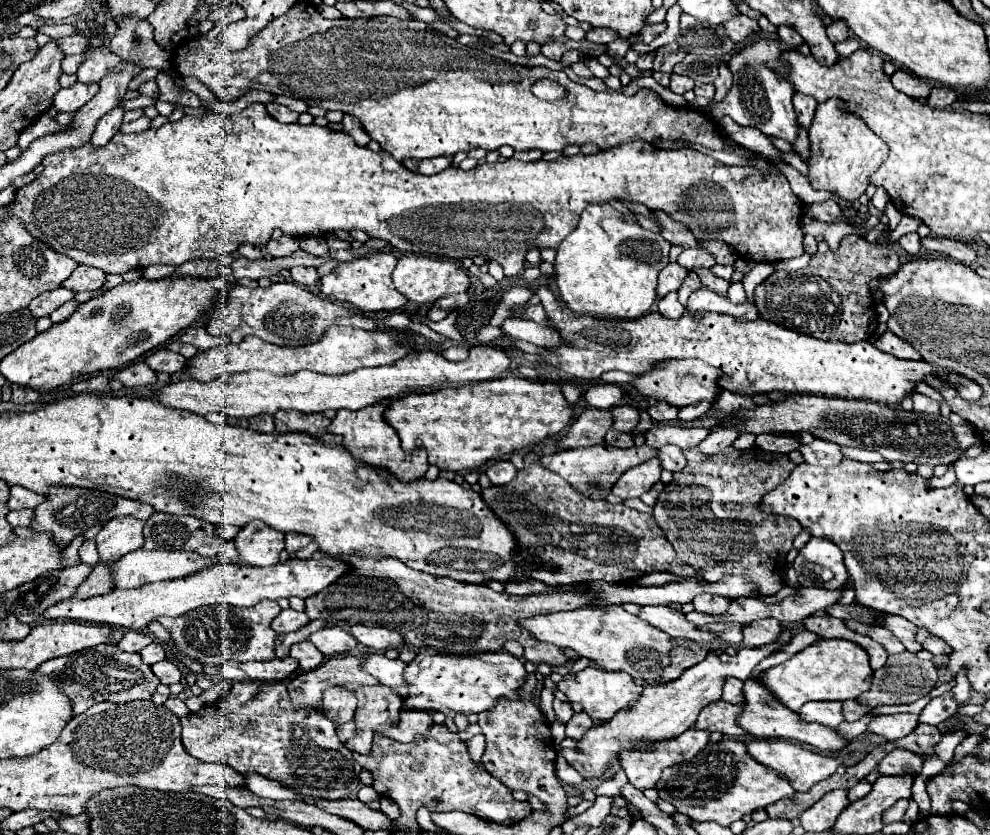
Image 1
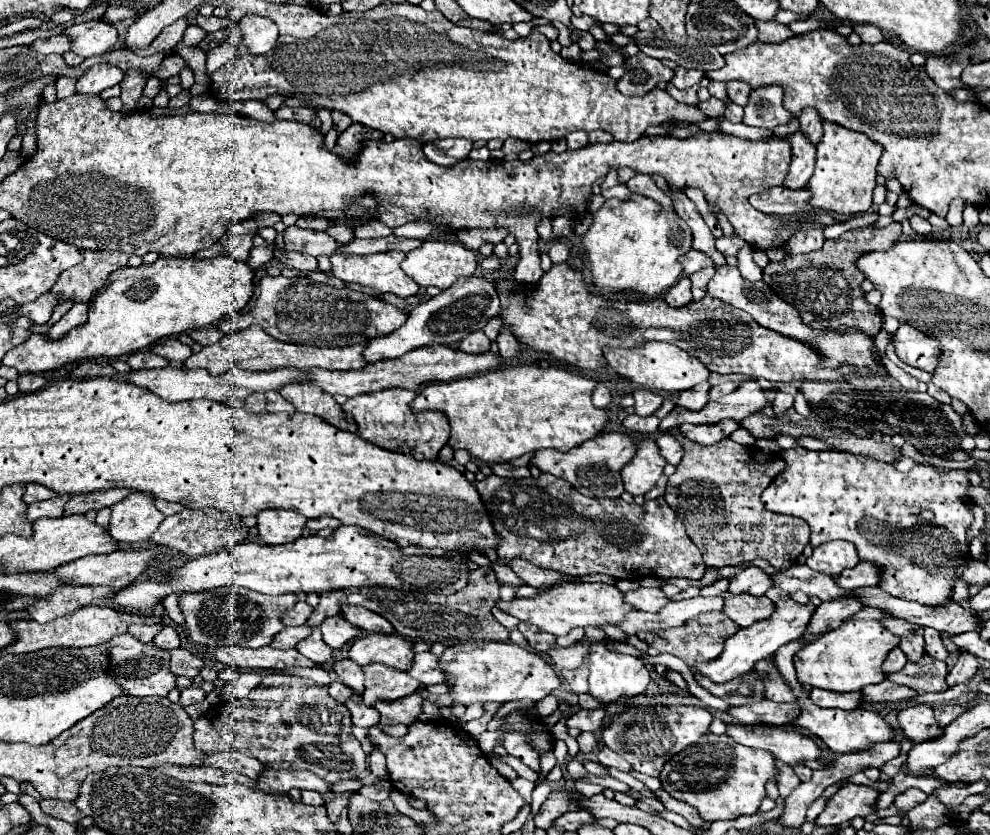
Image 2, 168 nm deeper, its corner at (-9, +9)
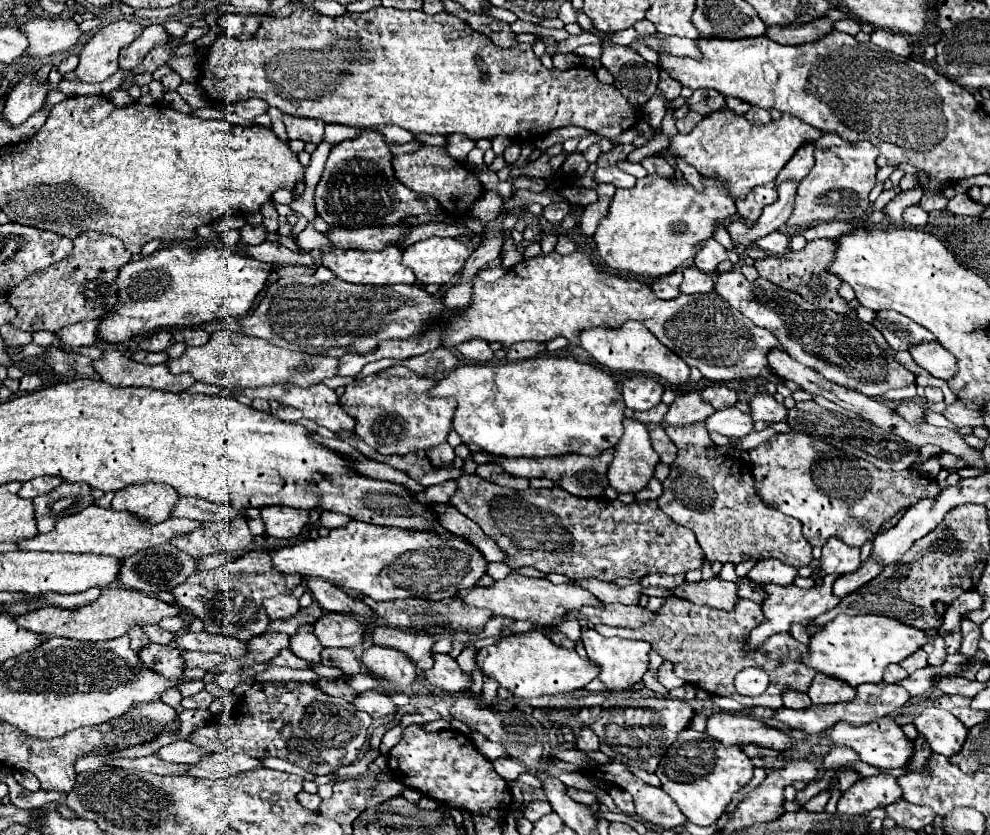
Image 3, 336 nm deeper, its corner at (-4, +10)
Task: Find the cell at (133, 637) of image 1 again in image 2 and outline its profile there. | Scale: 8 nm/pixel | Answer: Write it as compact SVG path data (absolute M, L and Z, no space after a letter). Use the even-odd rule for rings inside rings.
M157 623L157 625L129 625L129 633L141 641L141 643L149 643L153 641L153 637L163 629L163 623Z

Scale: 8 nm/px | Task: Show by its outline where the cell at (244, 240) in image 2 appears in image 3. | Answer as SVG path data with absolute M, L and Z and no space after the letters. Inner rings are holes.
M246 224L246 226L242 228L242 238L240 238L240 242L250 244L250 246L256 246L256 244L262 244L262 242L266 240L266 236L268 236L268 232L266 232L266 228L264 228L262 224L260 224L260 226Z

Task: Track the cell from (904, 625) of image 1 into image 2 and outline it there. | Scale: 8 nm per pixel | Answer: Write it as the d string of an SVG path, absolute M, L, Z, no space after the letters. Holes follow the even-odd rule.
M925 627L923 629L923 637L925 637L925 651L935 657L935 659L947 659L947 649L943 647L943 641L939 637L939 633L931 627Z

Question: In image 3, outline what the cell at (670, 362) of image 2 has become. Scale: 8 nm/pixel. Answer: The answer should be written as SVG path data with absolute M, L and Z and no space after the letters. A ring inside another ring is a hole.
M624 322L618 328L596 326L596 328L582 330L580 348L584 348L596 362L600 362L610 370L652 374L662 378L670 386L682 386L690 376L690 368L676 354L672 354L660 340L656 340L656 336L652 336L652 332L644 328L644 324L638 322Z

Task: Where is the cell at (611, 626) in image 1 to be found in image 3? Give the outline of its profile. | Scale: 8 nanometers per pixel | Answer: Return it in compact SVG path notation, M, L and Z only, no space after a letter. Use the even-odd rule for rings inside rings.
M508 574L502 580L494 580L490 586L474 586L468 590L460 590L458 598L462 598L470 606L488 608L496 616L508 616L514 620L530 620L540 624L552 624L554 618L564 618L566 612L578 610L582 606L600 606L596 596L586 592L574 584L552 584L546 578L528 578L522 574Z

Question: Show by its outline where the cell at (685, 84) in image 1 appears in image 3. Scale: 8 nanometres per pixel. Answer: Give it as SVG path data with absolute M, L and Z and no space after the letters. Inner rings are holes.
M664 70L660 72L660 82L658 82L658 90L664 94L666 100L674 100L680 96L680 90L682 90L682 84L672 80L672 76Z

